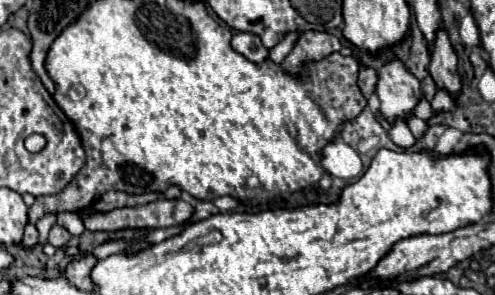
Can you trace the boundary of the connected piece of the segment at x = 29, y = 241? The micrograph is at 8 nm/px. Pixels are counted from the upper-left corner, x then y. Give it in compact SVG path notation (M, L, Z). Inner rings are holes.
M32 223L26 225L22 245L24 245L24 247L36 247L36 245L38 245L38 229L36 229L36 225L32 225Z

